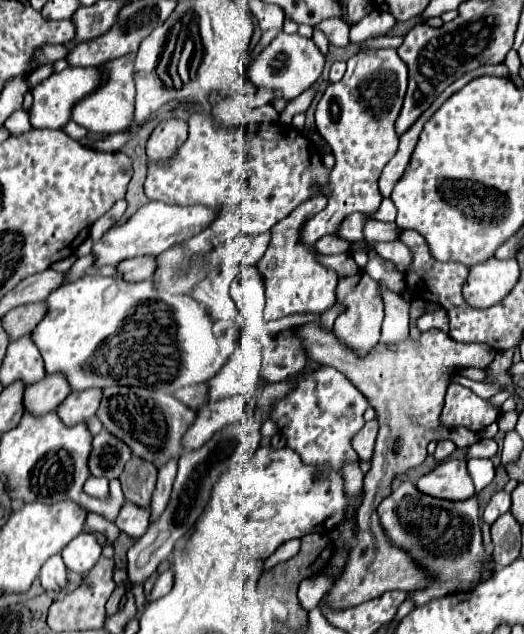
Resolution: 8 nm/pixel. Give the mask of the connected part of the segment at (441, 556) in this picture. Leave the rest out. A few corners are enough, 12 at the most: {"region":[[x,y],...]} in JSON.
{"region":[[402,482],[378,506],[386,536],[434,576],[418,606],[490,578],[476,498]]}

